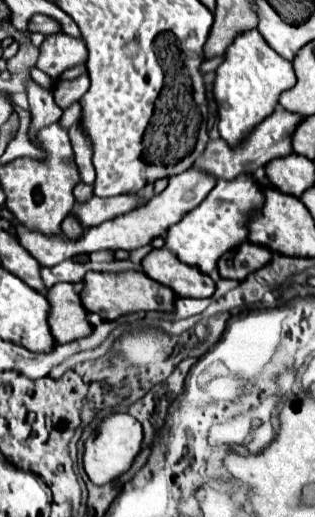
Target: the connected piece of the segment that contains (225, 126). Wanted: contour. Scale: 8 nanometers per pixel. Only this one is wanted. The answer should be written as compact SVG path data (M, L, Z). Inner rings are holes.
M256 29L234 37L224 53L224 61L216 69L212 89L214 101L218 105L218 129L222 139L226 139L230 145L242 141L254 125L274 111L278 95L290 89L294 83L296 75L292 63L274 53L270 45L264 45L264 37Z

